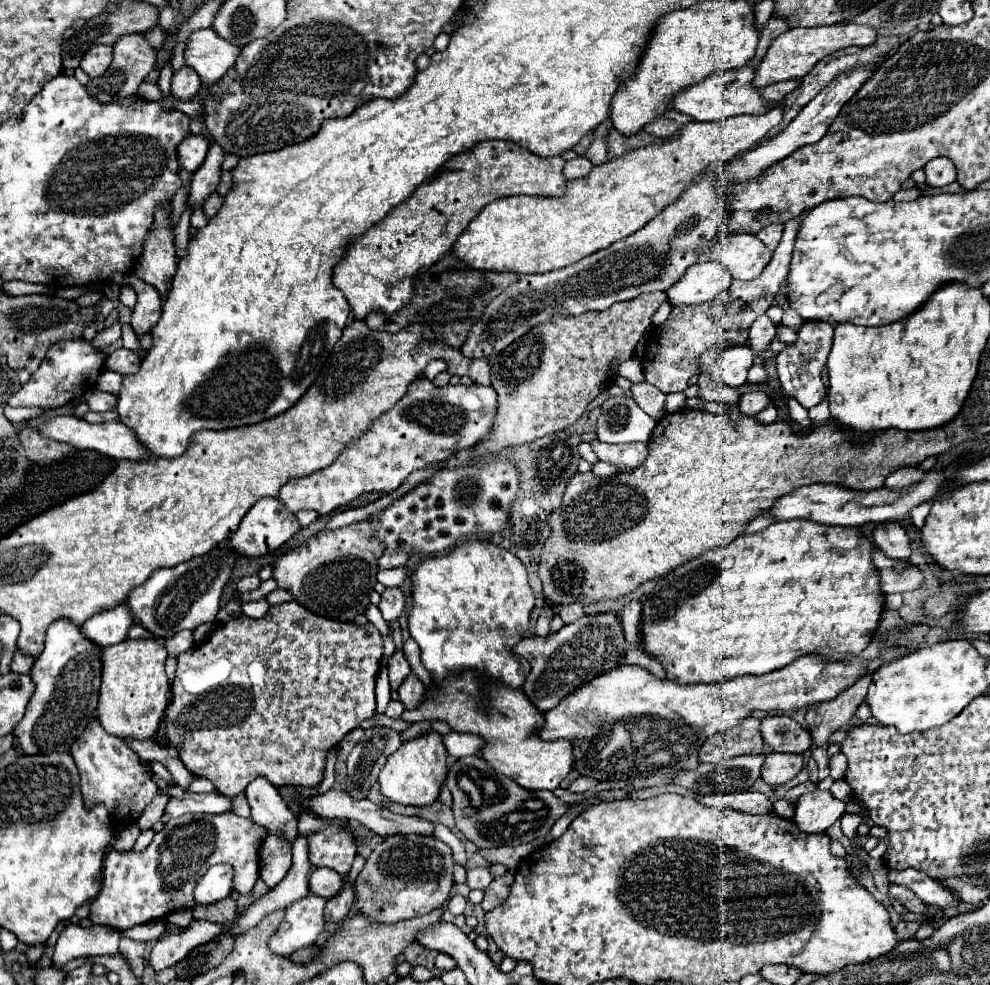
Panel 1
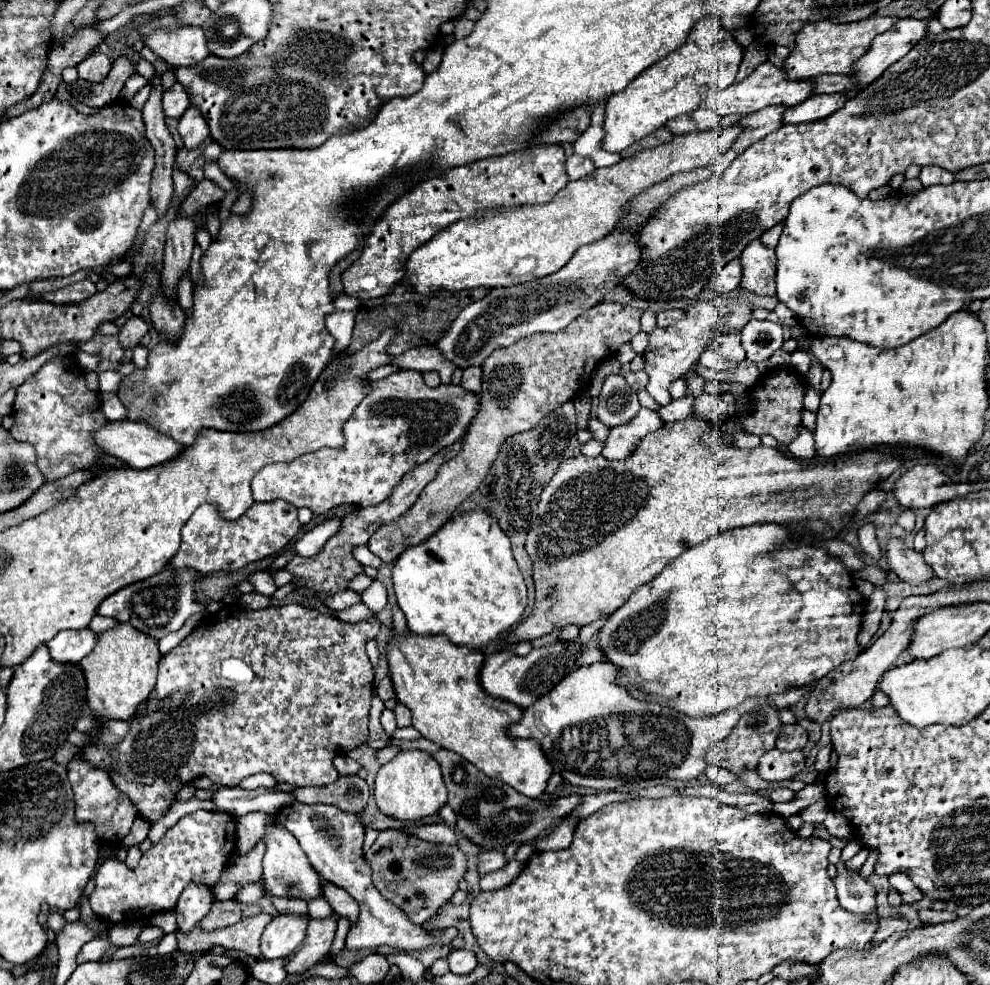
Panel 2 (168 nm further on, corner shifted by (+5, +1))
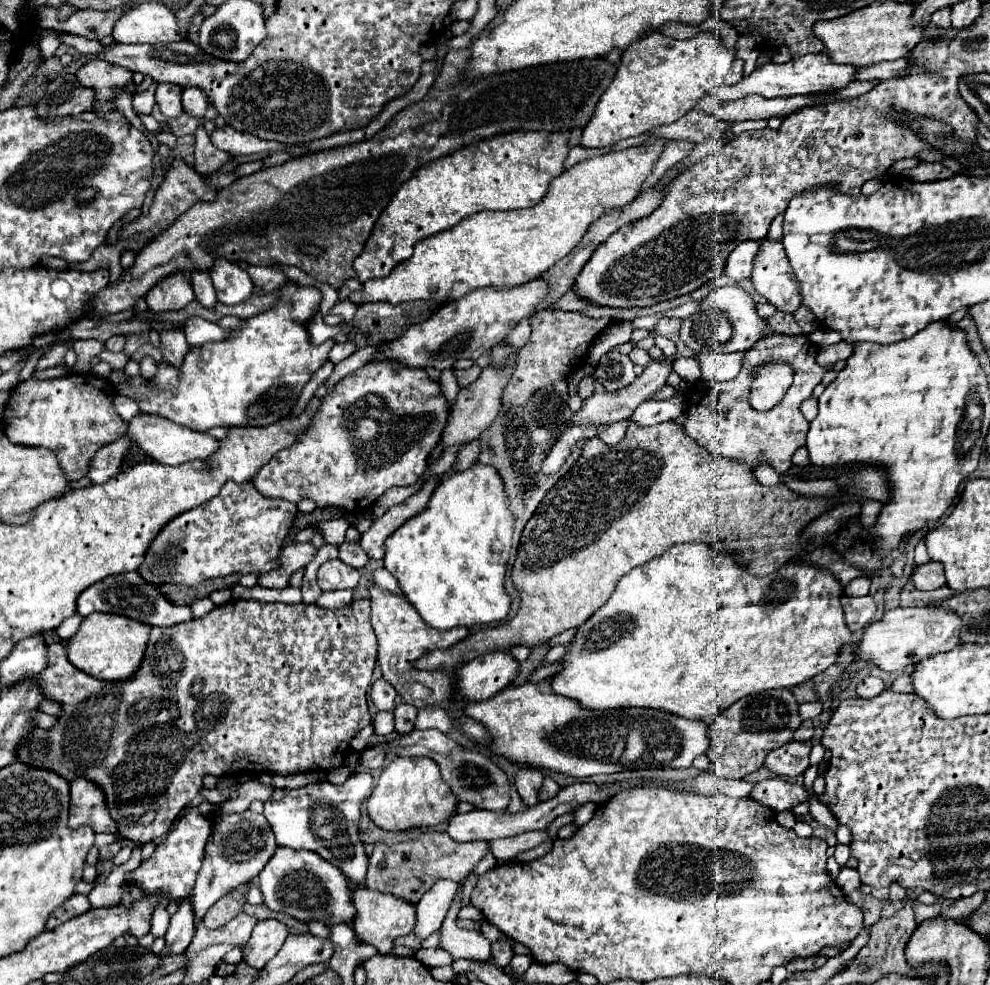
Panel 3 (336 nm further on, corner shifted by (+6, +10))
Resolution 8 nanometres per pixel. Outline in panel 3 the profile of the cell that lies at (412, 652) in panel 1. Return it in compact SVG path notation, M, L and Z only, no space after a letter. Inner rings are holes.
M379 567L379 569L375 571L375 585L377 585L379 589L387 589L387 591L391 591L393 595L403 597L403 593L401 593L401 589L399 589L395 577L393 577L391 573L387 573L383 567Z

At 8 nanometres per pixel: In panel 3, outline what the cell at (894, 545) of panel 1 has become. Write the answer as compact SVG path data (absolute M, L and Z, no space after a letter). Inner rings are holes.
M927 561L923 565L917 565L911 573L911 581L921 591L931 591L937 587L943 587L945 585L943 565L939 561Z

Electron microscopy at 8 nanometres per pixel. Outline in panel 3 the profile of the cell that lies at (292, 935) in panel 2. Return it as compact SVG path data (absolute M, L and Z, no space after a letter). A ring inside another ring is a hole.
M277 919L259 921L253 929L253 935L243 951L243 961L247 961L253 969L263 969L269 959L281 949L283 941L289 935L289 927Z

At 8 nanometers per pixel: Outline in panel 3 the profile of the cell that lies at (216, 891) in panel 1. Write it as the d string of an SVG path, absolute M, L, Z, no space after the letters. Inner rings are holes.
M189 899L179 903L179 909L175 915L171 915L169 929L165 933L167 949L169 953L181 953L189 947L195 931L195 913L193 913L193 903Z

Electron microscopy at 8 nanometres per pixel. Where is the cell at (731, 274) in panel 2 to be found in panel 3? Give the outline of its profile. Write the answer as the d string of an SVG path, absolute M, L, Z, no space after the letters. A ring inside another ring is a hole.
M759 241L739 243L737 249L727 259L727 267L725 267L727 277L733 279L733 281L749 279L751 269L753 269L753 257L755 257L757 251L759 251Z

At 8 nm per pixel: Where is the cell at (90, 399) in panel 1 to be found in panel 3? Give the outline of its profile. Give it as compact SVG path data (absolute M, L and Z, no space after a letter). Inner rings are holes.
M117 395L117 397L115 397L115 411L117 411L125 421L129 421L131 417L135 417L135 415L139 413L139 407L137 407L137 403L135 403L131 397Z

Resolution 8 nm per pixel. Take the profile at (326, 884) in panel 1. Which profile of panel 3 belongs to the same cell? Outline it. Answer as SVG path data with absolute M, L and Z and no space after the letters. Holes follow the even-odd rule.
M353 887L351 899L355 905L355 919L353 919L355 935L359 937L359 941L377 947L381 953L389 953L393 947L393 941L397 937L413 931L415 907L407 905L407 901L399 901L399 899L391 897L389 893L375 893L367 887Z

